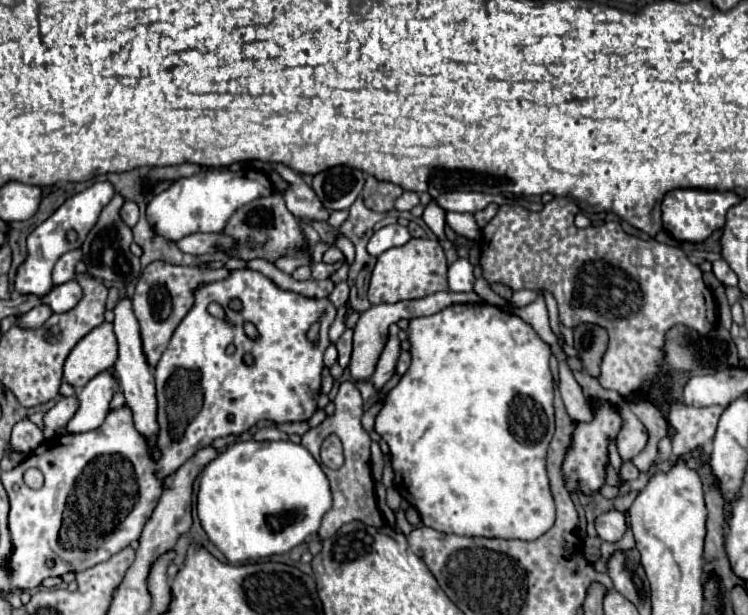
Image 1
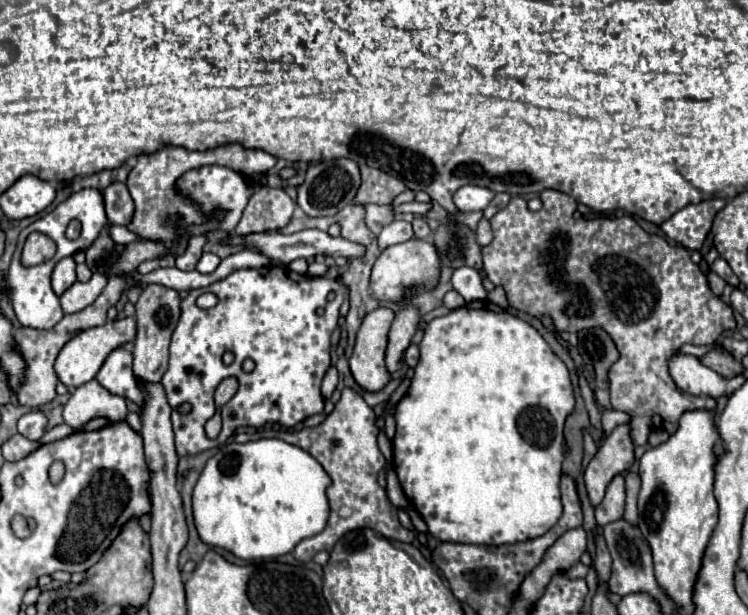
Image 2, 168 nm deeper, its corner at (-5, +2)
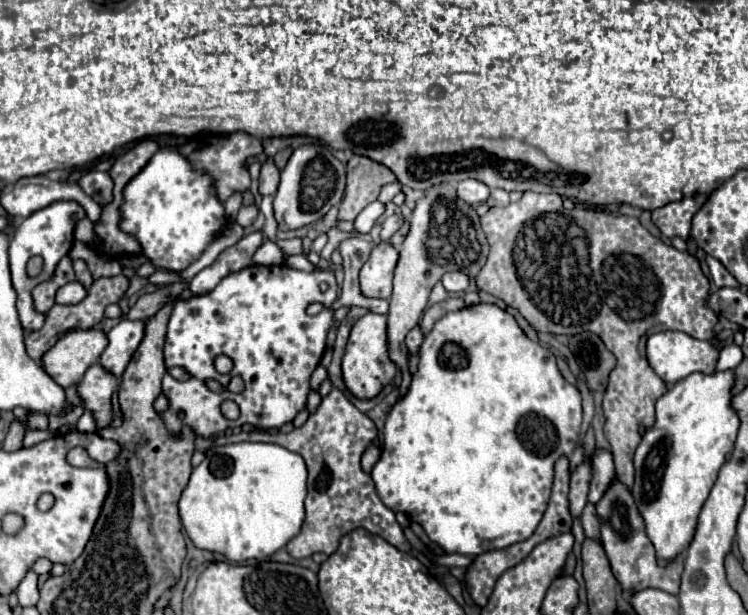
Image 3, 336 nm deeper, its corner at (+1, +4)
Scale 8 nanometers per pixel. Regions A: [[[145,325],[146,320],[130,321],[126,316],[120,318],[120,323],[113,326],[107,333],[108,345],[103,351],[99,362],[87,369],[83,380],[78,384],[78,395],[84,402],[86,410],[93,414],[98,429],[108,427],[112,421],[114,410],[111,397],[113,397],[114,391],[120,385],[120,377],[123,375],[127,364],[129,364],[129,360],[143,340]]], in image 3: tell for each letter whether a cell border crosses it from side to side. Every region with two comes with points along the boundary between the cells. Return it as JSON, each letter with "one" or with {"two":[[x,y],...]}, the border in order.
{"A":{"two":[[98,363],[109,371],[119,378]]}}

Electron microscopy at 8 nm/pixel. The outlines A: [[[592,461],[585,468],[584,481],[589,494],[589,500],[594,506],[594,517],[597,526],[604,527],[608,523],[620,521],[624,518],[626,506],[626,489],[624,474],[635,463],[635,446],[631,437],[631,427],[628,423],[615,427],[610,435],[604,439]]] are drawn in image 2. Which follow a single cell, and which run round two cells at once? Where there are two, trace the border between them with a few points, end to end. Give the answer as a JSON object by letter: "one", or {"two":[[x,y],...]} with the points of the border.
{"A":{"two":[[623,476],[618,474],[607,485],[603,498],[594,506]]}}

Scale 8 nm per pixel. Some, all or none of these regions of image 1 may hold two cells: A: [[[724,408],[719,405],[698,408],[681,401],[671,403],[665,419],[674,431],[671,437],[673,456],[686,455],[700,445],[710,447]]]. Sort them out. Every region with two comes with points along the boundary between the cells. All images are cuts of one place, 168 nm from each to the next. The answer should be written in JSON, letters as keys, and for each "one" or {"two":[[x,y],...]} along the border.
{"A":"one"}

